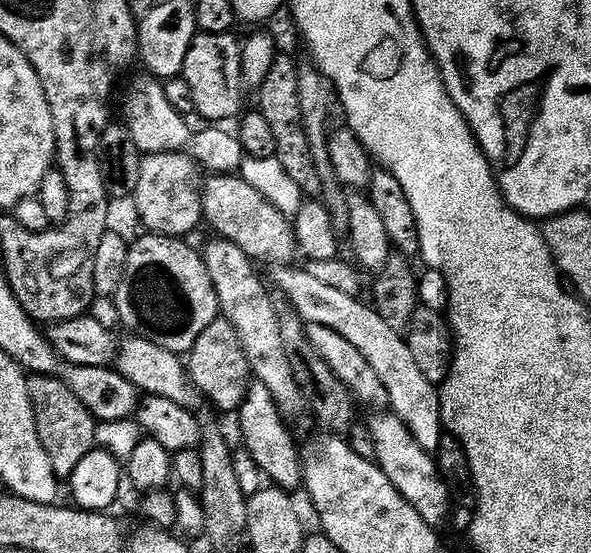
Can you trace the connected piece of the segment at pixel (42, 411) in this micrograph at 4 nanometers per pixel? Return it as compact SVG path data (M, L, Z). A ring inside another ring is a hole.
M37 374L28 378L28 388L32 391L38 436L42 440L42 448L46 448L46 456L50 456L50 468L54 468L57 478L68 480L87 454L97 449L97 420L86 404L82 404L82 400L57 378Z

